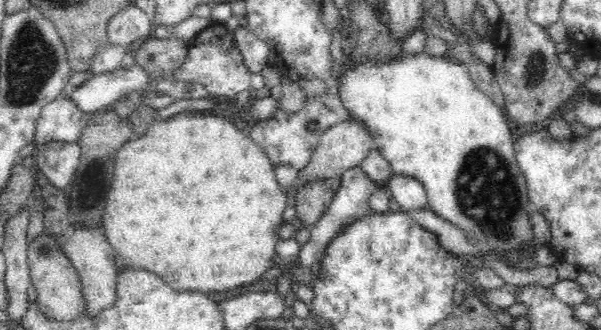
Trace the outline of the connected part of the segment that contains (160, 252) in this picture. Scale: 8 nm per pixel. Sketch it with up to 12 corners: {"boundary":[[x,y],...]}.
{"boundary":[[235,119],[116,153],[101,228],[175,291],[273,265],[287,195]]}

